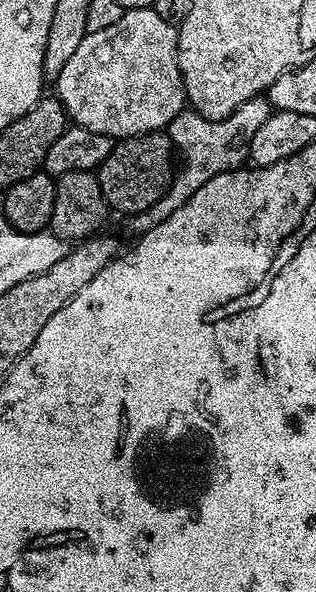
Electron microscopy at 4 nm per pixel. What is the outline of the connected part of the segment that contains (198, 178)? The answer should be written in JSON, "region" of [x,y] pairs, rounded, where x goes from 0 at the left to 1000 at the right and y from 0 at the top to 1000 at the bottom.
{"region":[[[823,164],[775,171],[775,177],[763,177],[709,201],[652,201],[601,184],[582,184],[560,198],[547,198],[547,204],[522,216],[522,221],[551,253],[579,255],[579,284],[570,289],[563,284],[551,291],[528,323],[475,353],[411,372],[427,394],[468,390],[509,373],[522,373],[522,367],[535,367],[535,360],[560,360],[560,353],[573,353],[573,346],[585,346],[585,340],[598,340],[598,333],[611,333],[611,326],[623,326],[623,319],[636,319],[636,313],[649,313],[649,306],[674,306],[674,299],[687,299],[699,292],[766,284],[785,274],[794,260],[801,225],[813,225],[813,218],[826,218],[826,211],[839,211],[861,186],[854,172],[842,166]]]}

